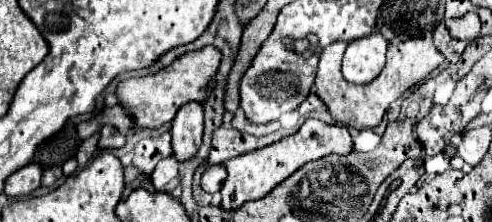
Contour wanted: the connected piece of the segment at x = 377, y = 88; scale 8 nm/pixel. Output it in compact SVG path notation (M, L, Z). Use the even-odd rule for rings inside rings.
M430 36L391 42L388 46L385 69L381 71L381 77L371 81L369 85L353 85L353 83L347 83L341 75L345 47L347 47L345 41L337 41L323 49L323 53L319 57L319 71L315 77L315 89L337 123L347 125L347 127L357 127L357 129L367 129L367 127L379 125L383 115L387 113L389 105L395 99L399 99L407 89L415 87L419 81L427 79L427 75L445 61L445 57L439 53L439 49L433 45Z

